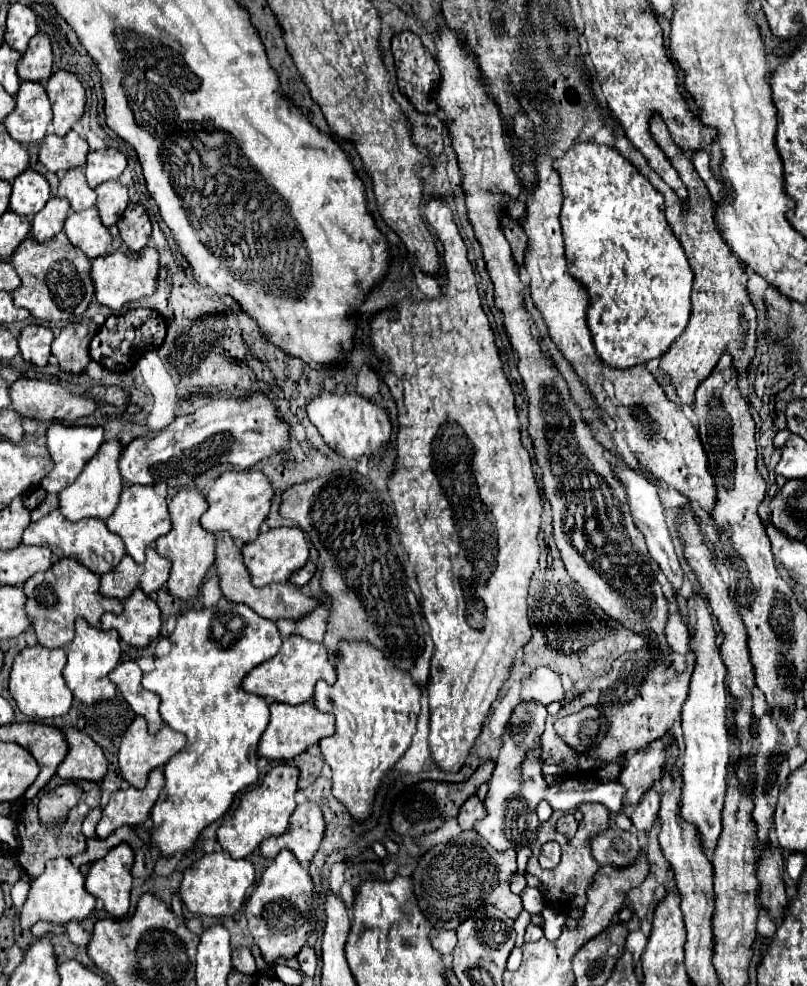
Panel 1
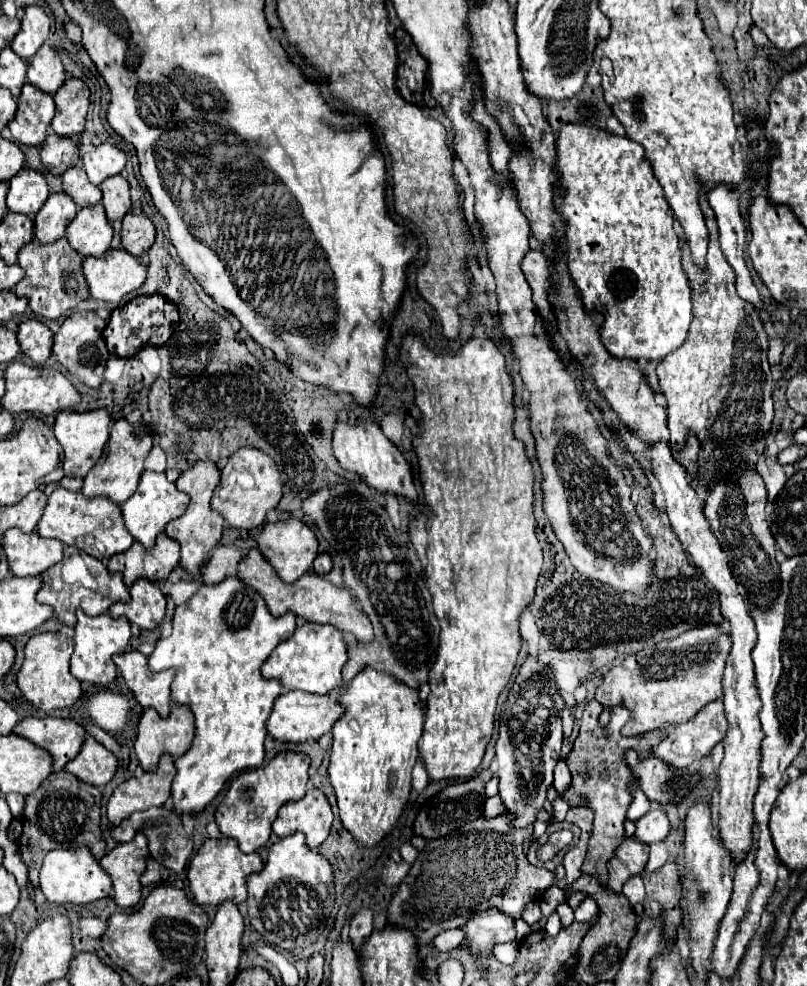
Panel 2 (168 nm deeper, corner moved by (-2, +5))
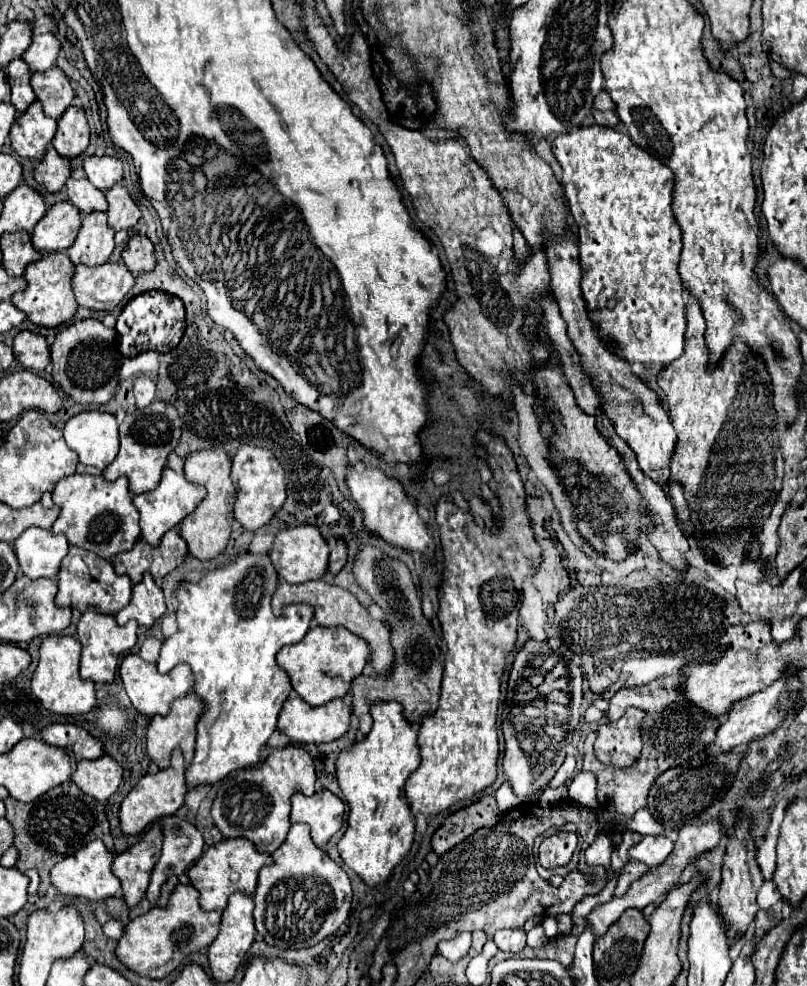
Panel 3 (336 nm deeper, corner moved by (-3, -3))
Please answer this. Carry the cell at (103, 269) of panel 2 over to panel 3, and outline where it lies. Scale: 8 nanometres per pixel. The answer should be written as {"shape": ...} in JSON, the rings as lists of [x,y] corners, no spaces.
{"shape":[[[105,263],[99,267],[77,265],[73,277],[77,303],[93,311],[113,311],[133,285],[135,279],[125,263]]]}

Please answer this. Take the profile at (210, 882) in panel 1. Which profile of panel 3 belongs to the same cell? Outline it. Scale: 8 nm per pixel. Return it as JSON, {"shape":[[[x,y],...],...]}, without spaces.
{"shape":[[[223,839],[221,843],[211,845],[187,871],[191,885],[199,891],[199,905],[205,911],[223,911],[227,899],[233,893],[253,895],[257,885],[257,871],[265,865],[271,865],[267,853],[259,853],[247,839]]]}

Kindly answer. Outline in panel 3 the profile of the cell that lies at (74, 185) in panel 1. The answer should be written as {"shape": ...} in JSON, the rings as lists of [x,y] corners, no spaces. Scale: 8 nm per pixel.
{"shape":[[[67,179],[65,187],[69,201],[81,211],[81,215],[87,215],[91,211],[107,211],[105,193],[93,187],[87,179]]]}

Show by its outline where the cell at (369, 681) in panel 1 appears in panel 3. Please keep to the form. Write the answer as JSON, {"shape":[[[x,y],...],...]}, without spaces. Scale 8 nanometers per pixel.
{"shape":[[[373,701],[369,709],[373,717],[371,731],[337,757],[337,783],[349,805],[349,827],[337,847],[343,861],[367,885],[383,885],[413,843],[415,817],[411,815],[403,787],[421,763],[421,751],[417,731],[403,715],[403,705],[395,701]]]}

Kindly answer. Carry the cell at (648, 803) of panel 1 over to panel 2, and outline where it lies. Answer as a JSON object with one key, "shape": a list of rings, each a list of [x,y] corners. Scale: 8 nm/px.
{"shape":[[[652,809],[648,815],[636,821],[636,839],[640,843],[656,843],[664,841],[670,833],[670,821],[662,809]]]}

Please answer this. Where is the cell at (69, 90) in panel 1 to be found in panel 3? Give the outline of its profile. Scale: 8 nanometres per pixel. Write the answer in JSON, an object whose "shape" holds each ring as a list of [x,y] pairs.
{"shape":[[[71,105],[57,121],[57,133],[53,137],[53,147],[63,157],[77,157],[89,145],[89,125],[83,107]]]}

